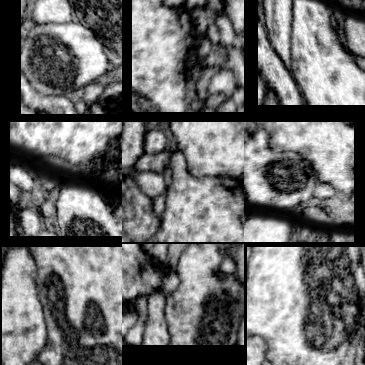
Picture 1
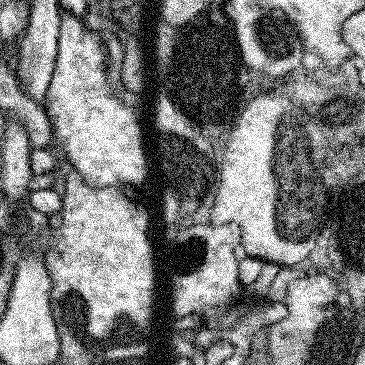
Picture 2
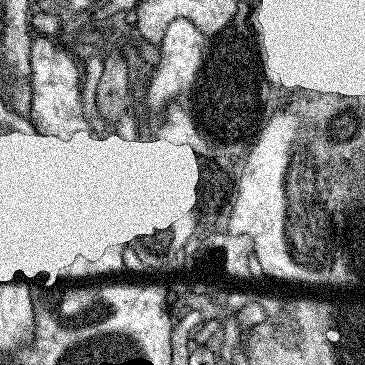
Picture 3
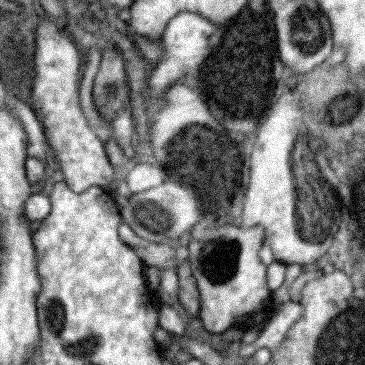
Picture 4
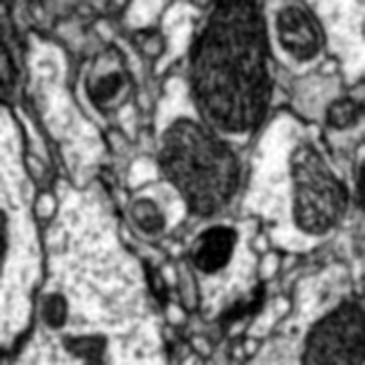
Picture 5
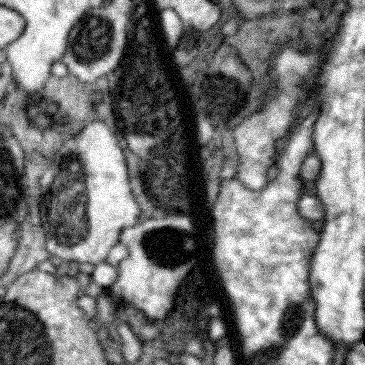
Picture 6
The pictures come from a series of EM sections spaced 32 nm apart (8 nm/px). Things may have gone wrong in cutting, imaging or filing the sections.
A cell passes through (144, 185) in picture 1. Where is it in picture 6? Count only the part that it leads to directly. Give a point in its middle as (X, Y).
(310, 208)

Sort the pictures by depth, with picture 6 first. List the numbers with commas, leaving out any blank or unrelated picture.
6, 5, 4, 3, 2, 1

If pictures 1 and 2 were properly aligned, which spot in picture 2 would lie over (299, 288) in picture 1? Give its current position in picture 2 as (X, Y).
(270, 183)

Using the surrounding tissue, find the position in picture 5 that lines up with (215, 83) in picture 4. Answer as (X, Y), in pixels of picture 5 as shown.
(205, 77)

